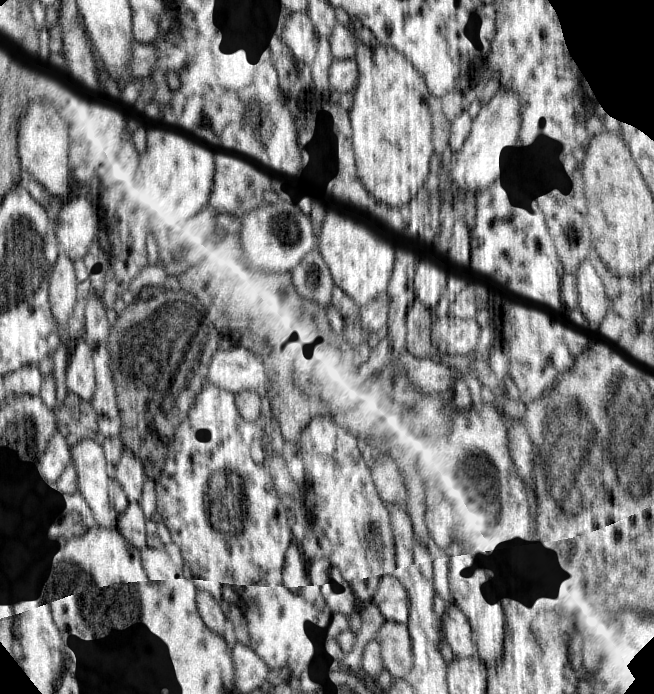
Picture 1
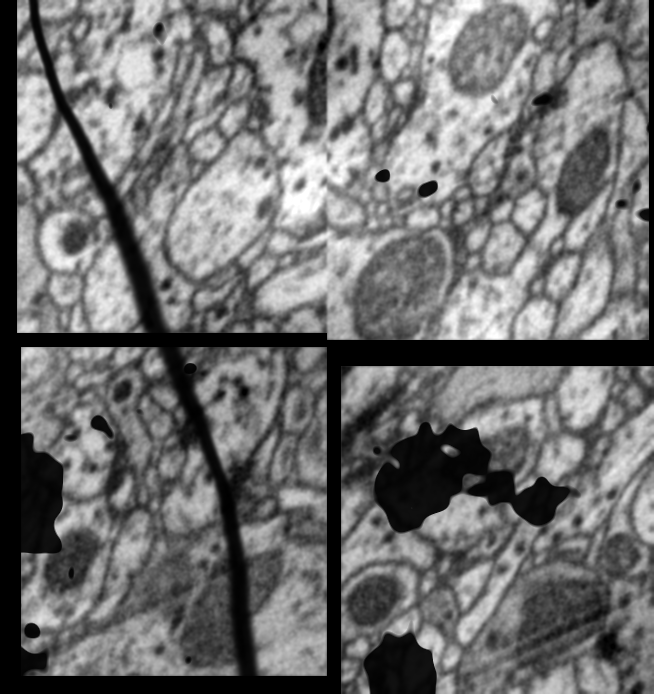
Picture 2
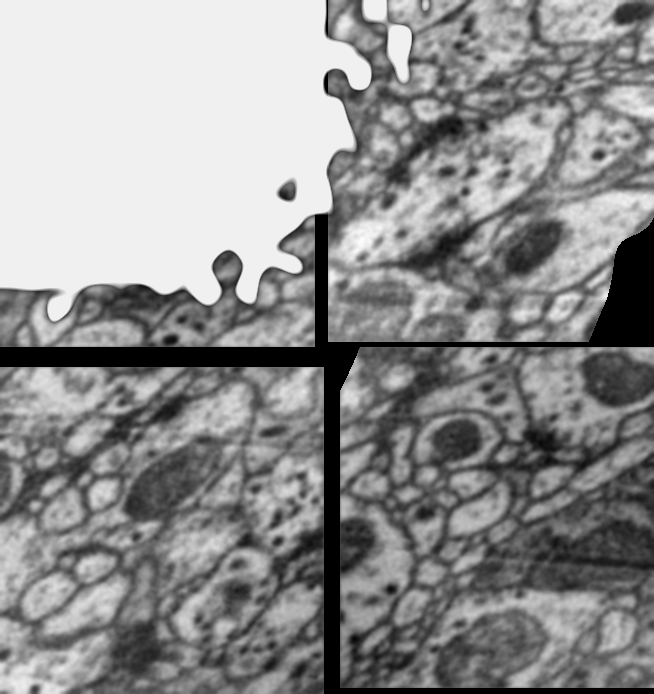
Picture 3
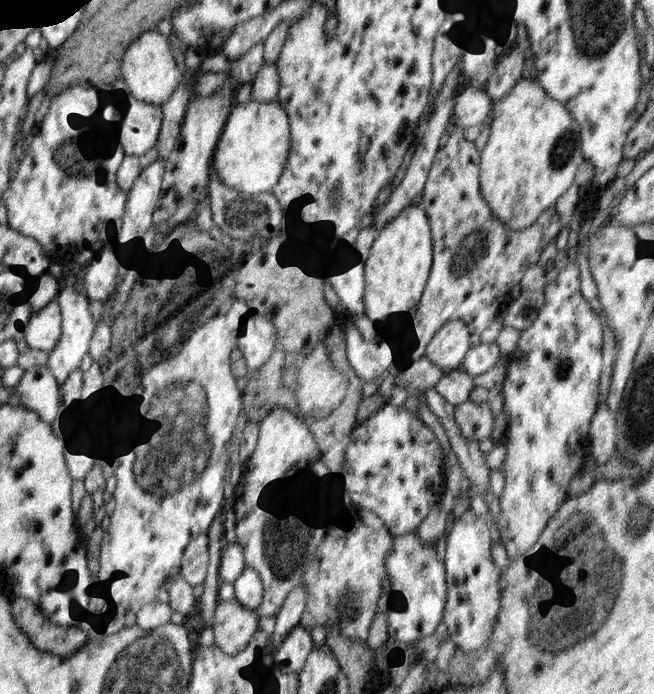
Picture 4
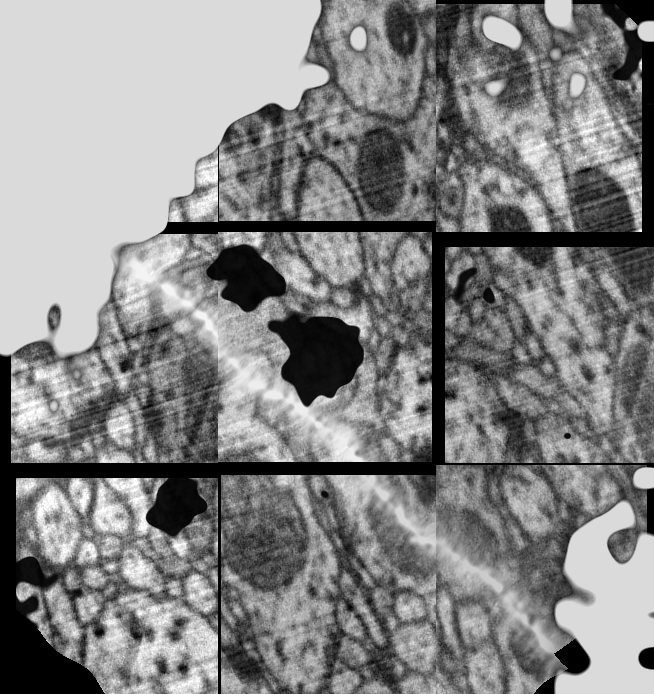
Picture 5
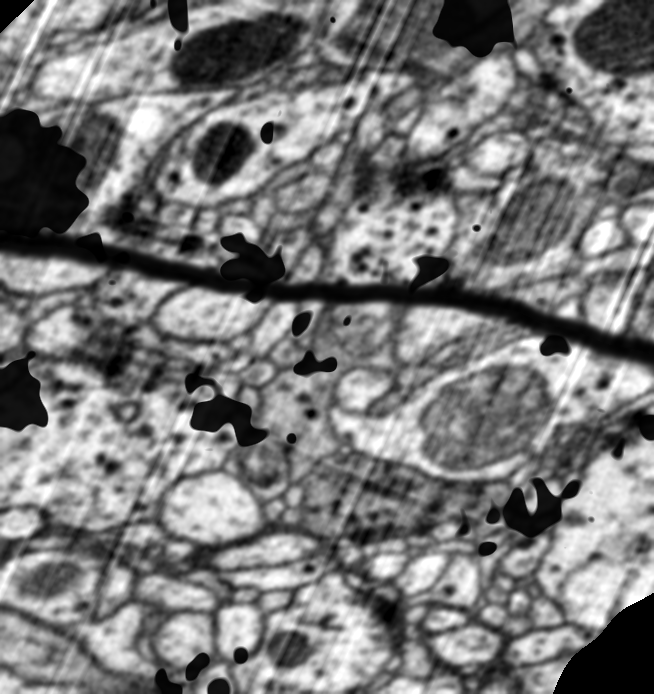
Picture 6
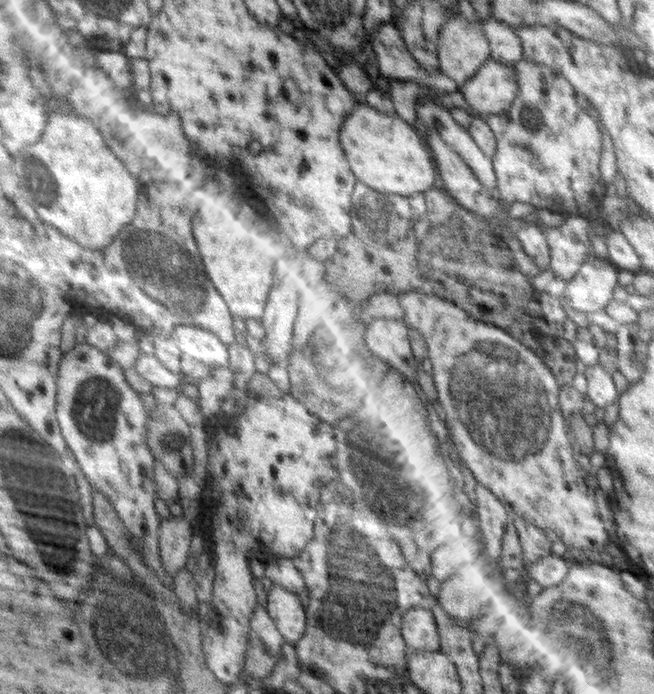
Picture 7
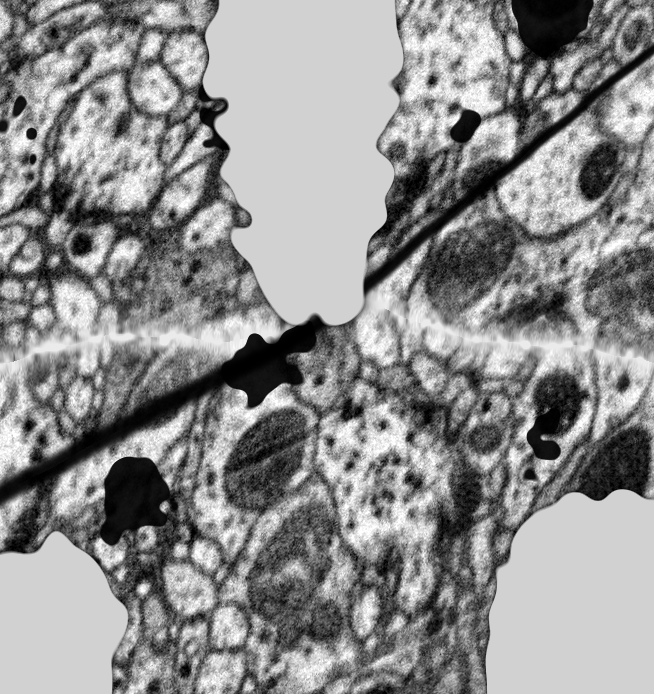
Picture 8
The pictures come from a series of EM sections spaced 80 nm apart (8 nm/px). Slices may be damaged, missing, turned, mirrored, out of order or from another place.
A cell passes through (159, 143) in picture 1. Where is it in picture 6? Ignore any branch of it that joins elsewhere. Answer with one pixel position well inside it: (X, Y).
(214, 508)

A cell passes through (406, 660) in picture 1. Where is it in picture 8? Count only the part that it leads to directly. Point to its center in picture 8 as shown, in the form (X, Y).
(191, 594)

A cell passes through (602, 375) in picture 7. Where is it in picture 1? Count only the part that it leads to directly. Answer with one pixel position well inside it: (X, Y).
(159, 566)

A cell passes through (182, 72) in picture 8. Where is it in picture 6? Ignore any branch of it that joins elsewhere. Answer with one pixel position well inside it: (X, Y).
(185, 639)

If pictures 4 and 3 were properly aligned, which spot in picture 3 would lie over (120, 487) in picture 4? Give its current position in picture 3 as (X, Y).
(419, 652)

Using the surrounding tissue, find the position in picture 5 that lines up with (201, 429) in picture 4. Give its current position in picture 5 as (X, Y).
(280, 504)

